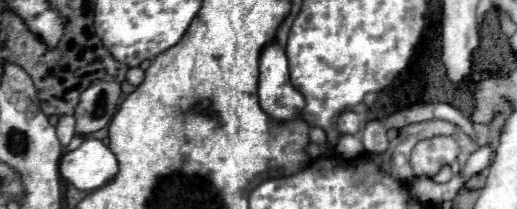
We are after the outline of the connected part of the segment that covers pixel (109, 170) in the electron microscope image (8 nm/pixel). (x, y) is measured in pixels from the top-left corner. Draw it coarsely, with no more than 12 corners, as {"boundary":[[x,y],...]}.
{"boundary":[[97,138],[61,156],[61,176],[93,192],[115,178],[115,154]]}

